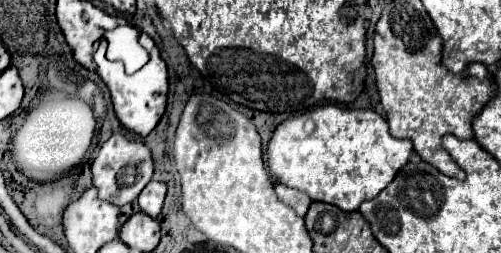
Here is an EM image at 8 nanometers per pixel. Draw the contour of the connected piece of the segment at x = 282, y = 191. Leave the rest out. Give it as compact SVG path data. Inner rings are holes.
M276 183L274 191L276 191L278 199L280 199L282 203L286 203L288 207L292 207L300 217L304 217L304 215L306 215L308 205L312 203L312 201L310 201L310 197L308 197L306 193L300 193L300 191L290 189L290 187L286 187L286 185L280 185L280 183Z

